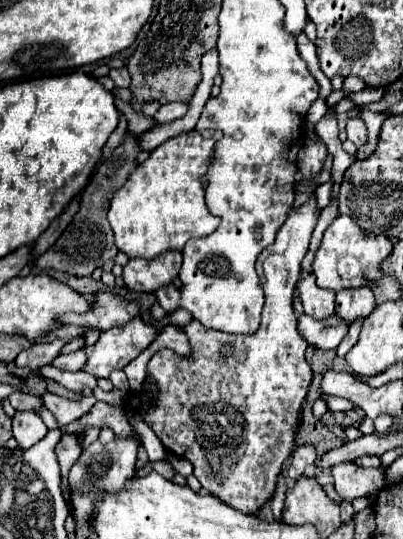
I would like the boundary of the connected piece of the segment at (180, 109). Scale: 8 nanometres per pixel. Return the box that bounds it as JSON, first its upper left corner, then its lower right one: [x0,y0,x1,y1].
[153,103,188,124]

